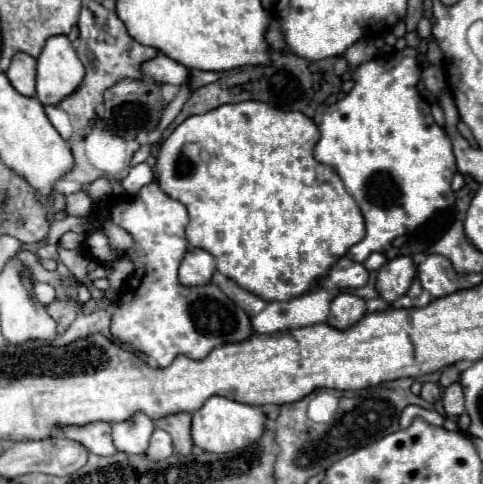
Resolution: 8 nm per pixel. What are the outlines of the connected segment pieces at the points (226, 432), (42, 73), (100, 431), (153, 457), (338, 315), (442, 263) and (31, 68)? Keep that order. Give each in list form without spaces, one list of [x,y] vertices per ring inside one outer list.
[[[211,396],[203,404],[203,408],[191,414],[191,418],[193,418],[191,420],[193,444],[203,448],[205,452],[217,452],[217,454],[235,452],[247,446],[247,442],[255,442],[255,438],[263,434],[263,426],[265,426],[265,414],[259,412],[259,408],[221,396]]]
[[[67,36],[47,38],[37,58],[37,98],[41,104],[59,104],[83,80],[79,62]]]
[[[91,422],[85,426],[57,426],[57,430],[65,438],[83,444],[93,454],[111,456],[117,452],[111,442],[111,430],[107,422]]]
[[[155,430],[151,436],[151,444],[147,448],[147,458],[151,462],[159,462],[165,460],[173,454],[173,446],[171,446],[171,436],[165,430]]]
[[[351,292],[337,294],[331,302],[331,312],[329,312],[327,324],[331,324],[333,328],[339,328],[339,330],[345,330],[345,328],[353,326],[367,312],[365,304],[367,304],[365,298],[355,296]]]
[[[427,254],[421,262],[415,264],[415,268],[417,268],[417,276],[421,280],[421,286],[433,298],[441,298],[441,296],[453,294],[453,292],[457,292],[461,288],[457,280],[451,280],[447,276],[453,270],[453,266],[445,256]]]
[[[17,52],[5,74],[19,94],[35,96],[35,58],[25,52]]]

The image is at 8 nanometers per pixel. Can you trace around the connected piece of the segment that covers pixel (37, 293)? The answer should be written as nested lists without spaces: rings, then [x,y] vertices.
[[[35,284],[35,288],[33,288],[33,298],[35,298],[37,304],[47,306],[47,304],[51,304],[51,302],[55,300],[55,290],[53,290],[53,286],[49,286],[49,284]]]

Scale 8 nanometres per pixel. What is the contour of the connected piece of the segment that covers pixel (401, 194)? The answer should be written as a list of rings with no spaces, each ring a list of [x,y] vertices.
[[[407,46],[405,50],[395,52],[391,58],[375,58],[375,60],[369,60],[369,62],[361,64],[361,66],[355,70],[355,74],[353,74],[353,80],[355,80],[353,90],[351,90],[345,98],[341,98],[339,102],[335,102],[335,104],[331,104],[331,106],[329,106],[329,104],[321,104],[321,106],[315,110],[313,120],[315,120],[315,124],[319,126],[319,132],[321,132],[321,138],[319,138],[319,142],[315,144],[315,158],[317,158],[319,162],[323,162],[323,164],[329,164],[329,166],[339,174],[339,178],[341,178],[343,184],[345,184],[345,190],[355,198],[355,202],[357,202],[357,206],[361,208],[363,218],[365,218],[365,228],[367,228],[365,238],[363,238],[361,242],[357,242],[355,246],[351,246],[349,252],[347,252],[347,258],[353,260],[353,262],[363,262],[363,260],[365,260],[369,254],[373,254],[373,252],[385,252],[385,250],[389,248],[389,244],[391,244],[395,238],[403,236],[405,232],[415,230],[417,226],[421,226],[423,222],[427,222],[437,210],[443,210],[443,208],[449,208],[449,206],[455,204],[455,192],[451,190],[451,180],[453,180],[457,168],[455,168],[455,158],[453,158],[453,150],[451,150],[451,138],[449,138],[449,134],[447,134],[445,128],[441,128],[441,126],[435,124],[435,120],[433,120],[433,116],[431,116],[429,104],[427,104],[427,102],[421,98],[421,94],[417,92],[419,74],[421,74],[421,66],[419,66],[419,62],[417,62],[417,54],[415,54],[413,48]]]

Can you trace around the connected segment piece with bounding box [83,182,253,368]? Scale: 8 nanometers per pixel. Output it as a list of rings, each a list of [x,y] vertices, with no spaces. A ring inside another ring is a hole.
[[[151,182],[135,196],[115,198],[107,204],[111,222],[129,232],[133,246],[125,252],[109,244],[103,228],[87,234],[83,250],[89,258],[115,266],[121,258],[133,262],[133,274],[121,288],[115,306],[111,308],[111,334],[131,352],[141,352],[157,368],[167,368],[177,356],[203,360],[213,348],[223,344],[243,342],[253,334],[251,316],[231,302],[219,286],[213,282],[205,286],[183,286],[177,278],[177,266],[189,248],[185,238],[185,226],[189,222],[187,208],[159,190],[157,182]]]

